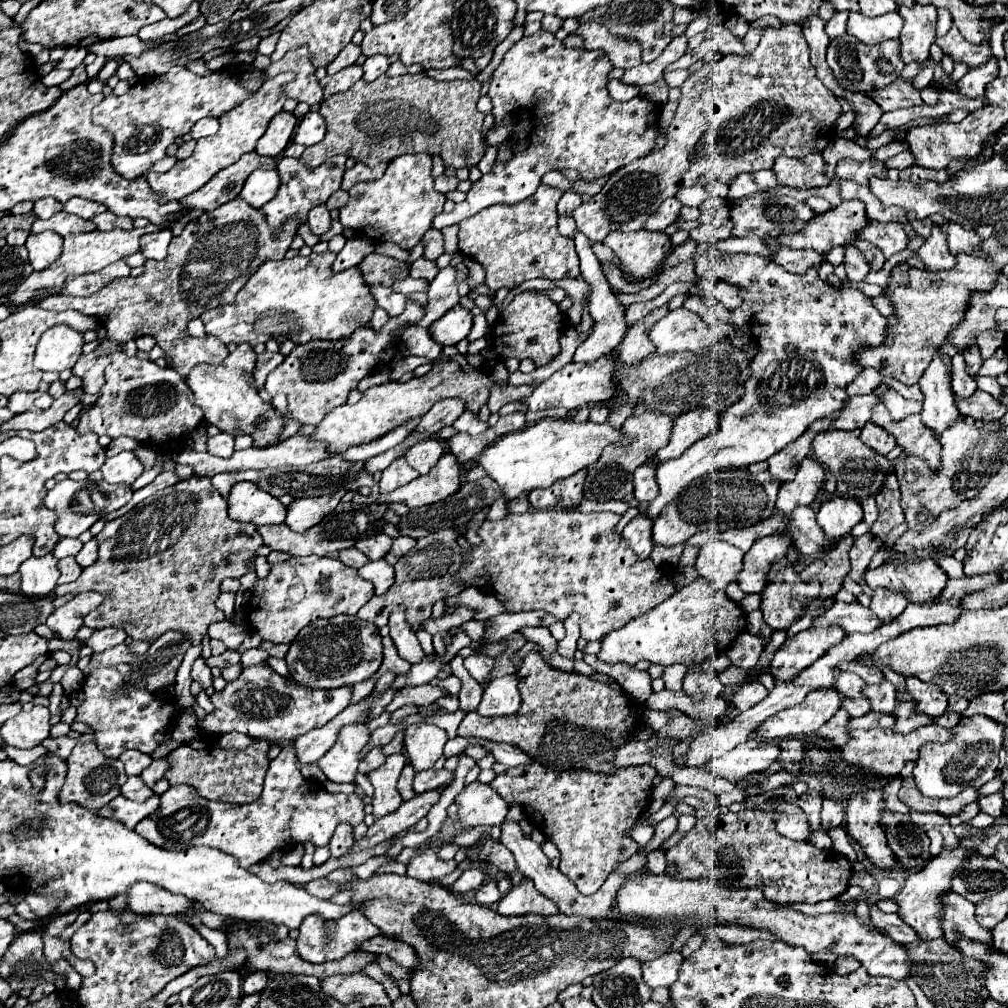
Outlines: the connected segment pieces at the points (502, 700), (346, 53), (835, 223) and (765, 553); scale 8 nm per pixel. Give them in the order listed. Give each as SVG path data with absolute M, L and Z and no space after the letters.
M506 675L490 681L484 687L482 701L478 705L478 713L486 717L494 715L512 715L520 707L520 691L518 691L518 677Z
M348 43L348 45L340 51L340 55L326 67L326 69L328 69L328 75L334 75L336 71L340 71L340 69L344 69L344 67L354 65L358 57L360 57L360 45Z
M850 199L850 201L842 201L838 207L814 215L814 219L810 219L810 223L806 223L806 227L802 227L802 231L792 233L792 235L778 235L778 237L764 237L766 247L770 247L770 251L776 251L778 247L790 247L790 249L814 249L822 255L826 255L832 247L836 245L848 245L850 241L854 241L854 235L858 229L862 229L866 225L866 209L864 203L858 199Z
M770 535L766 539L758 539L744 555L744 567L738 573L738 585L744 593L762 593L766 587L766 573L774 561L782 557L796 559L798 553L790 547L790 539L782 535Z

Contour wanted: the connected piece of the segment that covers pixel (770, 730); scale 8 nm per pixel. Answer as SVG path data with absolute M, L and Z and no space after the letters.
M834 687L810 691L806 699L790 709L784 709L772 717L768 717L756 733L764 739L784 739L784 737L798 737L810 735L826 723L834 711L842 707L846 695L838 693Z

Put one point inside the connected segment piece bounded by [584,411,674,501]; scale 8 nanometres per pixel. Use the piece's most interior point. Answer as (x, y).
(612, 476)

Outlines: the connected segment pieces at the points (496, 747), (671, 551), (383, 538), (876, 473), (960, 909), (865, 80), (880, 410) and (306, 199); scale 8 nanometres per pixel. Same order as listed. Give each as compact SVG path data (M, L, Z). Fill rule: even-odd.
M478 739L478 741L484 749L488 749L496 757L496 761L500 761L508 767L530 763L530 757L526 753L518 751L518 747L512 747L508 743L494 743L494 741L488 741L488 739Z
M656 545L650 559L656 563L656 565L662 565L662 563L670 563L670 565L678 565L678 559L682 555L682 549L684 545L674 545L674 547L662 547L662 545Z
M376 533L374 537L368 537L364 541L356 543L356 549L364 551L370 559L382 559L392 545L392 539L386 533Z
M860 429L818 433L816 439L812 441L812 451L814 451L814 457L834 473L838 481L838 493L846 497L864 499L878 493L882 483L886 481L886 475L892 473L892 461L888 461L884 455L870 451L870 447L864 447L860 439Z
M956 893L946 895L946 913L942 929L948 943L956 943L958 939L970 939L990 947L990 929L982 927L974 919L974 911L976 907L968 899Z
M846 35L830 41L826 59L838 83L848 91L860 91L860 93L868 93L892 83L894 77L898 77L900 71L904 69L904 63L898 55L898 41L884 41L878 45L866 45L858 41L850 47L850 37Z
M880 401L872 409L872 421L876 425L882 425L882 429L886 429L890 435L896 437L896 443L904 447L904 455L916 455L928 461L930 469L938 471L942 445L940 445L940 439L934 435L934 431L930 431L922 423L920 415L910 415L894 423L894 419L890 417L890 411L886 411L884 401Z
M338 155L338 157L330 157L326 163L318 165L318 169L314 167L306 167L302 165L298 159L292 159L292 157L282 157L280 163L278 163L278 173L282 177L282 185L278 189L278 195L268 201L264 207L262 207L262 213L266 215L268 219L268 225L278 229L288 217L292 215L298 215L300 217L300 223L306 221L306 215L308 211L318 205L318 203L324 203L334 191L340 189L340 181L342 181L342 175L346 171L344 163L346 163L346 155Z

